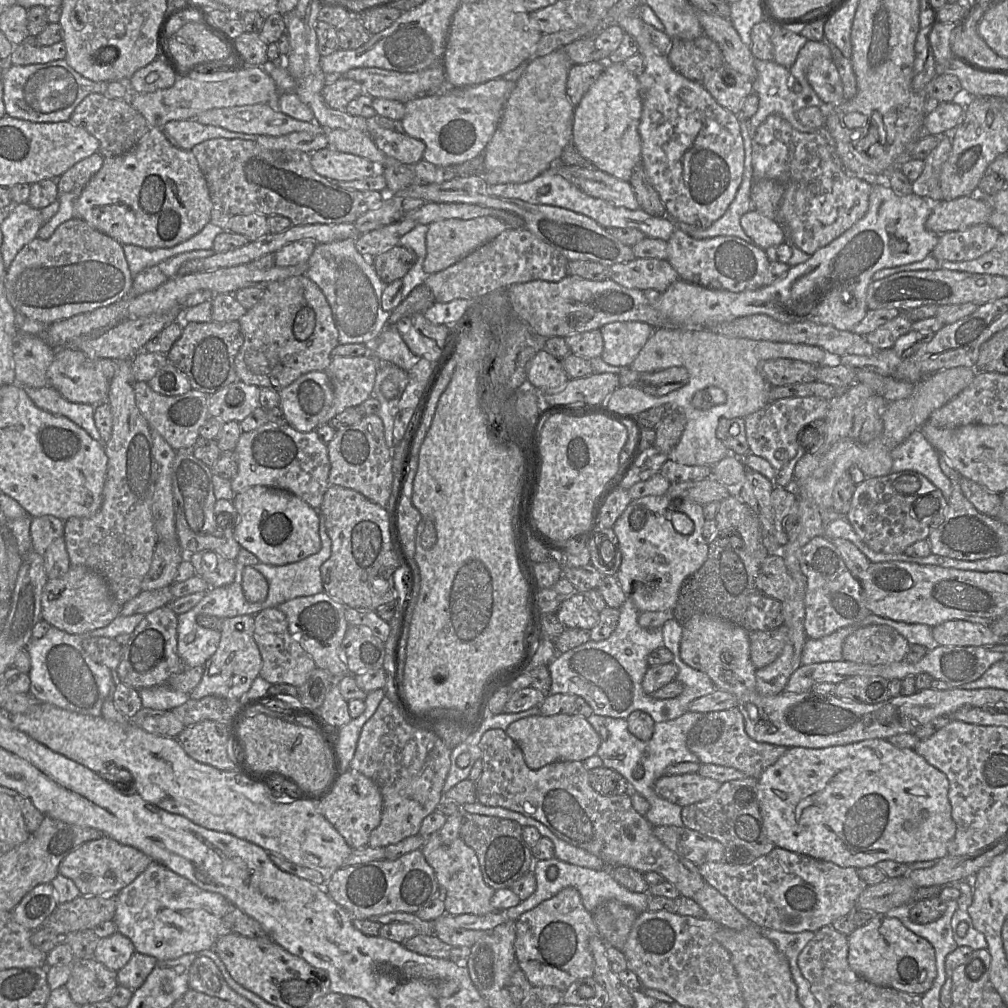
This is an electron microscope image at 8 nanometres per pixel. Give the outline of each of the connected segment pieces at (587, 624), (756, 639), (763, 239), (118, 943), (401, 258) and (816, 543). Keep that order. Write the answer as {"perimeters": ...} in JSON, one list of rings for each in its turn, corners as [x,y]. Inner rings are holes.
{"perimeters":[[[[575,592],[564,600],[556,612],[565,628],[590,631],[599,621],[599,612],[592,607],[581,592]]],[[[785,625],[768,631],[749,632],[750,658],[757,669],[773,663],[788,642],[788,628]]],[[[754,209],[746,212],[740,218],[740,225],[744,232],[753,239],[754,244],[764,251],[786,241],[786,234],[782,226]]],[[[117,931],[111,936],[99,938],[93,957],[108,969],[118,971],[135,951],[132,941]]],[[[395,246],[370,259],[379,278],[387,285],[403,279],[417,261],[417,255],[411,248]]],[[[825,535],[814,537],[801,549],[800,567],[807,579],[805,631],[808,638],[820,639],[832,634],[840,628],[860,623],[866,616],[871,614],[864,602],[860,580],[851,574],[838,549]]]]}

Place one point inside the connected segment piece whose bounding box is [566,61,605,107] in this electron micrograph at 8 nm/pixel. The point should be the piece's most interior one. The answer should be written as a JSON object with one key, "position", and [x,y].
{"position":[581,77]}

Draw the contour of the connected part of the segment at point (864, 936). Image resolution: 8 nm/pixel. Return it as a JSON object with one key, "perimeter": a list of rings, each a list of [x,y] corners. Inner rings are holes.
{"perimeter":[[[876,914],[866,925],[848,935],[850,968],[865,980],[912,995],[923,995],[936,978],[936,956],[933,946],[906,928],[898,918]]]}

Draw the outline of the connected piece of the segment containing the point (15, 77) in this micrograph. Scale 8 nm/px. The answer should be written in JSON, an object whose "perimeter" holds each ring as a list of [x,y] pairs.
{"perimeter":[[[66,59],[50,61],[43,64],[9,66],[3,71],[3,100],[6,115],[31,122],[68,121],[80,102],[89,94],[105,93],[104,82],[94,82],[77,73]]]}

